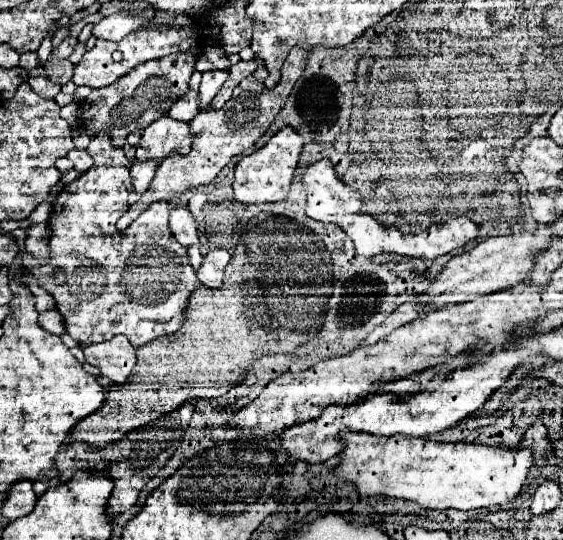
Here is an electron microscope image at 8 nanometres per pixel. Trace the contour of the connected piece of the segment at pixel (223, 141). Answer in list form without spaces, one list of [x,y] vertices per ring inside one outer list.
[[[293,47],[287,61],[281,67],[281,81],[273,87],[273,89],[265,89],[261,93],[261,99],[255,97],[255,93],[251,91],[241,91],[239,97],[235,97],[231,107],[223,107],[223,109],[207,109],[207,111],[199,111],[199,115],[191,121],[191,133],[193,133],[193,147],[187,155],[179,155],[179,153],[171,153],[169,157],[165,157],[157,171],[153,181],[149,183],[149,189],[141,195],[139,199],[139,209],[145,209],[149,203],[153,201],[171,201],[171,197],[175,193],[181,193],[189,187],[197,187],[197,185],[205,185],[211,183],[217,173],[231,161],[233,155],[239,155],[243,151],[247,151],[249,147],[253,147],[257,143],[257,139],[267,131],[267,127],[273,123],[275,115],[279,113],[279,109],[285,105],[285,99],[291,91],[291,87],[295,85],[295,81],[299,79],[299,75],[305,69],[305,51],[301,47]]]

